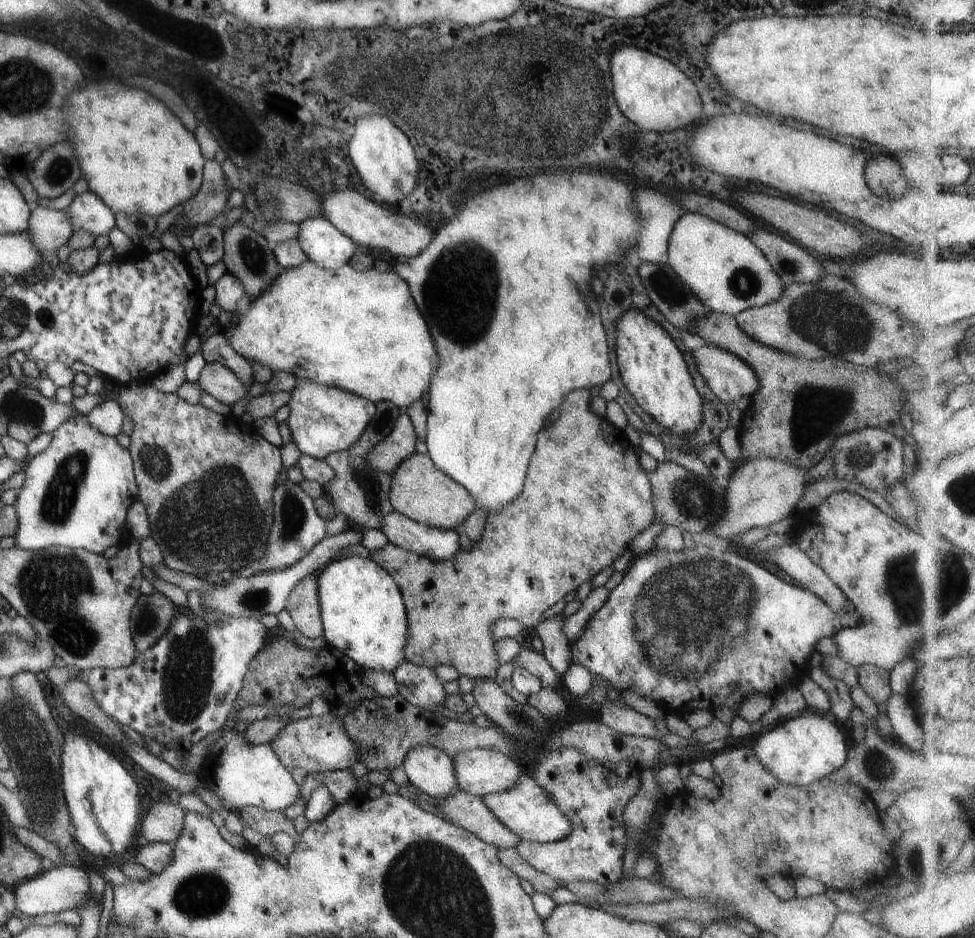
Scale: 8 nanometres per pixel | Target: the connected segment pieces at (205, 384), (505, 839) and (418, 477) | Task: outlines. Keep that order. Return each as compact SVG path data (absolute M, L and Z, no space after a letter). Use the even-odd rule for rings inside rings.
M205 362L195 382L201 390L229 407L245 398L248 391L245 380L235 376L219 362Z
M461 790L449 794L447 800L439 798L436 808L437 812L440 812L448 823L473 833L479 840L491 846L495 846L497 849L515 849L515 846L517 846L517 843L520 841L519 836L515 836L511 830L507 830L507 828L485 808L485 804L481 802L480 798L467 794Z
M411 453L401 460L391 478L387 498L393 510L422 525L438 529L456 529L475 510L473 496L461 484L441 472L427 453Z

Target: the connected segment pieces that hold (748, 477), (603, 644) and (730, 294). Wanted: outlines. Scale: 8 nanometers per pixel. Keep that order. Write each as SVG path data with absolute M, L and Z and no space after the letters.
M769 457L741 460L727 478L725 488L726 508L723 516L711 526L726 541L731 536L741 536L755 527L768 527L790 514L795 514L795 503L801 498L805 485L812 480L807 471Z
M694 545L691 548L683 547L681 550L669 552L668 550L659 550L654 548L647 554L640 554L628 564L623 572L621 582L609 591L607 602L587 620L583 634L570 644L571 661L577 662L584 666L592 676L597 676L601 680L605 680L615 693L621 693L621 690L635 690L639 692L643 698L653 700L657 706L665 713L675 713L683 715L691 710L714 710L718 706L727 706L737 710L743 699L753 692L757 694L767 694L774 696L777 692L785 692L789 688L797 687L799 680L803 676L808 676L809 658L815 651L815 642L822 638L831 639L831 636L841 630L841 628L853 628L859 624L859 614L849 608L847 612L831 612L824 602L821 602L817 596L804 588L794 586L784 582L770 574L761 566L749 561L743 553L736 554L729 550L715 550L704 545Z
M683 212L671 229L671 236L667 242L667 264L709 311L727 313L731 316L745 308L763 306L771 300L777 300L784 286L769 262L765 260L763 253L746 235L733 232L731 228L691 212Z

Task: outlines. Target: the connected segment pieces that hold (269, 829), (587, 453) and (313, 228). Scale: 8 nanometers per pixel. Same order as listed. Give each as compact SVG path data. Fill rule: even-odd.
M241 806L238 811L245 826L255 832L269 837L275 832L286 832L294 841L298 838L291 820L285 818L282 810L268 811L261 807Z
M578 388L567 392L559 404L559 417L554 422L547 422L541 427L537 440L533 449L533 454L528 462L527 472L525 474L521 492L513 497L511 502L507 502L503 508L499 508L499 512L489 512L479 536L479 540L472 544L470 550L464 550L462 547L459 552L451 558L451 560L429 560L427 556L415 554L414 552L405 550L400 546L395 546L392 542L387 541L379 550L369 551L370 559L374 560L385 572L391 575L391 578L397 584L401 598L403 598L405 606L405 614L407 614L407 640L405 640L405 648L403 648L403 656L405 661L411 662L417 666L425 666L435 670L438 666L452 666L460 676L468 676L469 678L479 678L479 680L494 680L496 669L499 662L495 658L493 651L493 638L489 632L489 626L495 620L513 619L519 621L527 628L535 628L541 614L557 602L564 598L567 592L573 592L576 588L587 580L592 579L597 573L604 568L611 566L617 556L623 554L626 549L630 549L631 540L639 534L641 530L645 530L653 522L655 513L653 510L653 497L651 485L647 480L646 470L639 465L636 449L627 441L627 437L623 433L623 429L611 425L605 417L598 417L589 410L589 389ZM433 582L435 582L435 594L441 598L441 610L443 612L435 612L435 602L433 602Z
M321 216L307 218L297 225L295 240L299 248L309 261L321 268L341 268L359 248Z

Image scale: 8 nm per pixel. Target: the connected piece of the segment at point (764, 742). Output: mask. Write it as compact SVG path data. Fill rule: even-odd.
M803 712L797 717L786 720L763 732L752 748L762 767L770 772L779 782L791 786L805 786L813 781L824 779L831 772L839 770L846 759L847 748L843 734L836 722L829 722L820 713Z

